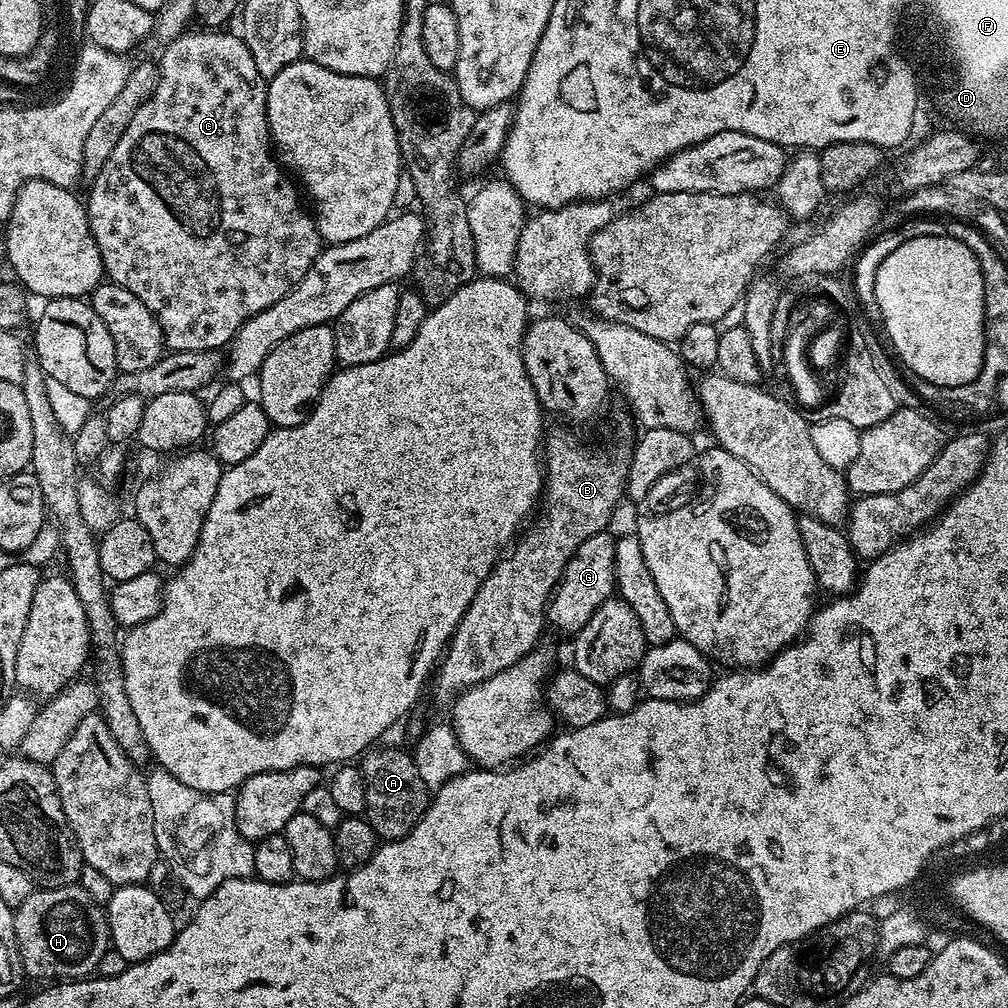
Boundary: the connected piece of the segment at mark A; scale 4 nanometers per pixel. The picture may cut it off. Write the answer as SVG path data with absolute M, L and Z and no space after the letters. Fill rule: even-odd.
M379 747L363 753L358 764L366 782L363 815L381 841L401 840L402 837L409 836L416 823L423 818L430 803L430 790L422 782L422 774L418 774L418 766L411 751Z

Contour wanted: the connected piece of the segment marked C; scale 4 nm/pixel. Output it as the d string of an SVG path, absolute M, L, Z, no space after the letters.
M229 30L192 31L185 31L184 35L163 45L164 53L158 59L156 85L150 98L142 102L134 118L130 118L126 134L118 138L114 154L106 158L106 166L102 166L95 180L91 181L92 193L86 196L90 230L100 251L107 279L118 286L126 286L134 298L142 298L164 332L165 345L173 352L206 352L220 350L231 344L242 324L254 318L254 314L274 306L274 302L286 298L286 294L290 294L290 290L302 282L322 251L315 219L309 213L308 216L304 213L300 205L301 193L292 189L293 181L274 155L272 135L268 129L268 85L258 66L254 66L254 58L246 42Z

